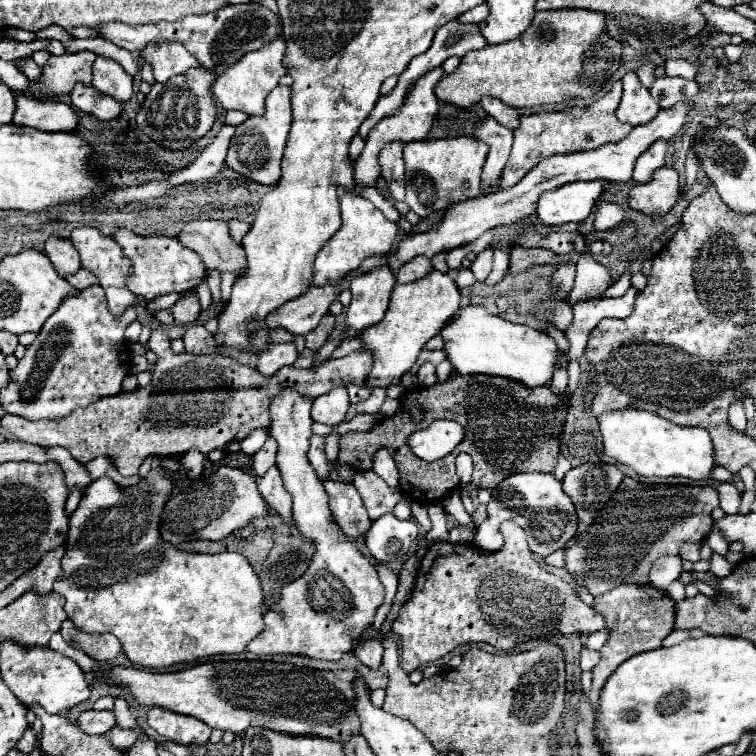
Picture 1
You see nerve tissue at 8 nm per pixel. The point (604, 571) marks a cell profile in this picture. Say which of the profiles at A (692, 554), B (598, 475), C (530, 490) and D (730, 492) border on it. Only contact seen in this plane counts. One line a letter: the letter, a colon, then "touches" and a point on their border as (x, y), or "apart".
A: touches (687, 542)
B: touches (597, 512)
C: touches (570, 541)
D: touches (718, 496)

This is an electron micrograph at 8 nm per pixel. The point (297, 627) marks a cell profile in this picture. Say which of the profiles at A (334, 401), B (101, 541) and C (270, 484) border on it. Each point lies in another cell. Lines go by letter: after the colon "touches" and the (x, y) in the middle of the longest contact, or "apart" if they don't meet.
A: touches (310, 411)
B: touches (262, 629)
C: touches (286, 490)

